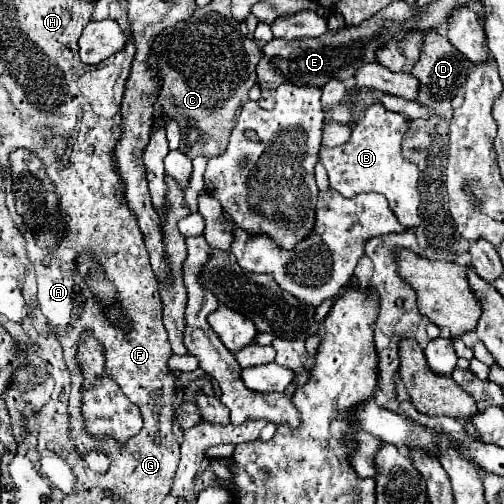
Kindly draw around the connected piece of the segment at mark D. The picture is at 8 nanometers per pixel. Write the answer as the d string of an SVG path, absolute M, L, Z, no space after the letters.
M430 30L424 36L422 48L420 48L420 58L410 70L420 80L418 104L428 106L428 108L436 108L442 100L454 98L458 94L458 90L462 88L462 84L466 82L466 74L468 74L470 66L472 66L472 62L462 52L458 52L440 30Z

